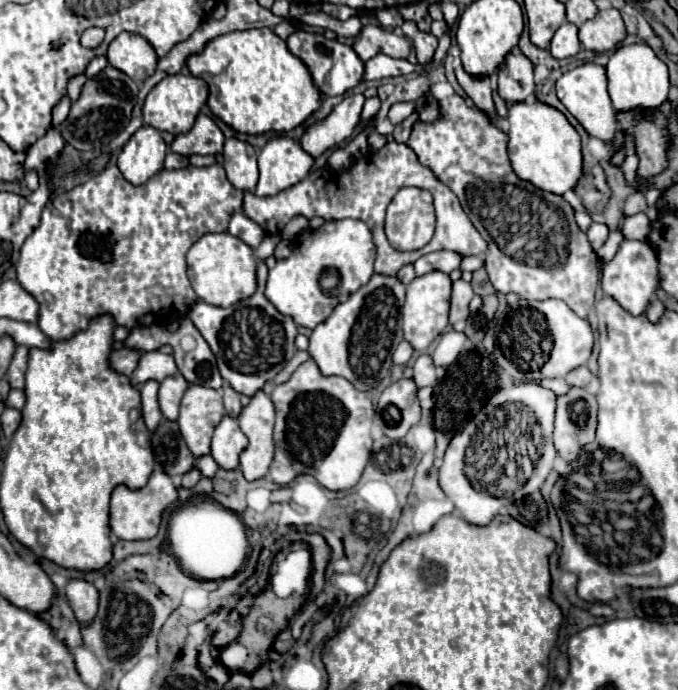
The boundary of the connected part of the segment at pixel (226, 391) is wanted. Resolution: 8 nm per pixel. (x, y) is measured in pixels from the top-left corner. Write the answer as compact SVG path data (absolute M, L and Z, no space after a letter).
M229 384L223 386L223 402L225 402L225 410L231 418L237 418L241 412L241 400L239 400L239 392L235 392Z

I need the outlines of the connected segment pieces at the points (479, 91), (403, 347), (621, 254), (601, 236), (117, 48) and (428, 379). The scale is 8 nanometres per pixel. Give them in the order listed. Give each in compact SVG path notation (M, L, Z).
M462 66L455 68L455 76L466 95L471 98L474 106L477 106L483 112L487 112L493 120L497 120L493 98L491 98L493 90L491 90L490 78L488 76L481 78L467 74Z
M403 340L403 342L397 346L397 350L393 352L393 362L395 362L395 364L407 364L411 356L413 356L413 348L411 348L409 342Z
M623 240L619 244L619 250L613 256L613 260L609 260L609 262L605 262L601 266L601 288L603 288L603 294L615 298L633 316L639 316L639 314L643 314L647 310L657 284L659 284L657 256L655 256L655 250L647 242Z
M593 222L593 224L589 226L587 236L589 236L589 242L591 242L593 250L599 250L599 248L605 244L607 234L609 234L609 228L607 228L605 224L595 224L595 222Z
M121 32L107 48L107 62L125 72L135 82L147 80L157 66L157 54L145 38L133 32Z
M421 354L415 364L413 364L413 380L415 384L421 388L421 386L433 386L437 382L437 376L435 376L435 364L431 360L431 356L427 354Z

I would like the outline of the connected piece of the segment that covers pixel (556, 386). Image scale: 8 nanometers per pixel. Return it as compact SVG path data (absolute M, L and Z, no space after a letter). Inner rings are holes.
M543 378L539 384L553 390L555 394L565 394L569 390L569 384L565 382L565 378Z

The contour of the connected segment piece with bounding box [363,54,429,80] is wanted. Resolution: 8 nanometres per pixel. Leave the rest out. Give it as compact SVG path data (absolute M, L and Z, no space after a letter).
M377 54L371 60L365 62L365 74L363 80L381 80L391 76L405 76L411 72L425 72L429 66L423 64L411 64L407 60L395 60L385 54Z

